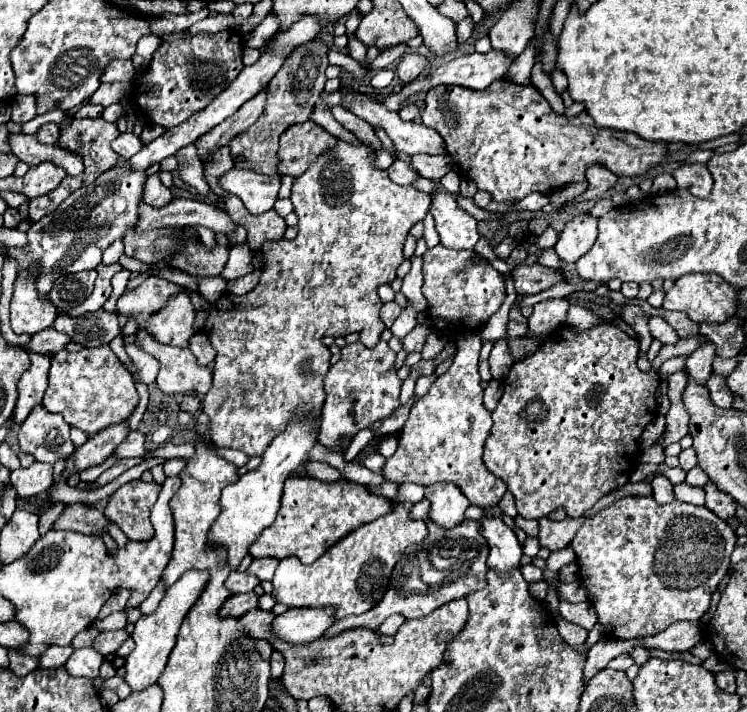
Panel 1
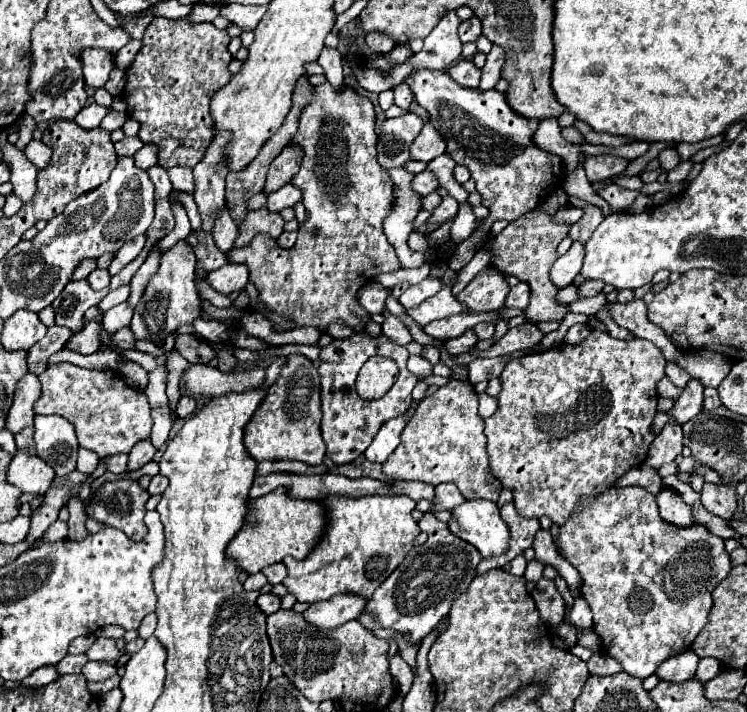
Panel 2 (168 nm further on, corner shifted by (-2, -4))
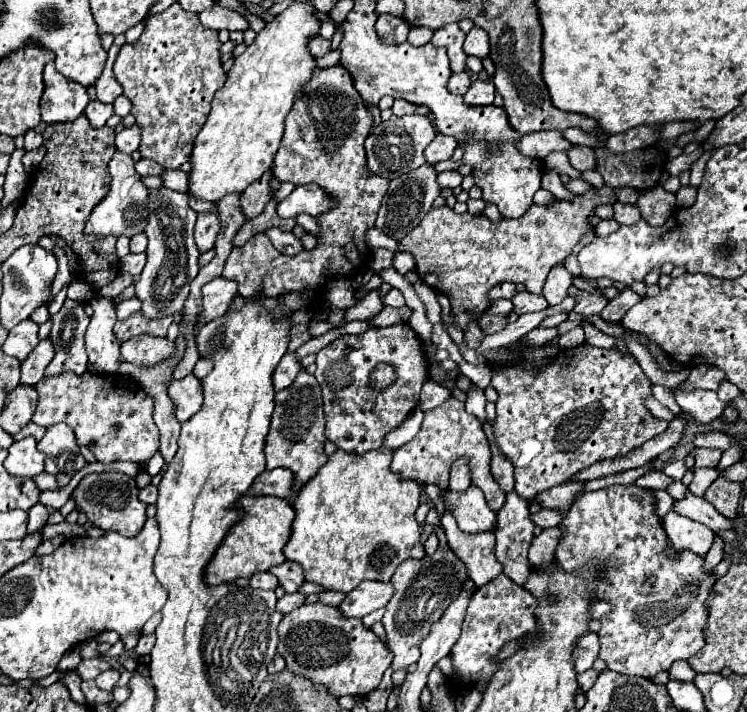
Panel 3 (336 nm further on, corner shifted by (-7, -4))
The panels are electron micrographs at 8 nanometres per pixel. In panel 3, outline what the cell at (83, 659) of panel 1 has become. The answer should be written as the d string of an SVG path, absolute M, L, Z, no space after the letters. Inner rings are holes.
M109 669L109 671L103 671L103 673L101 673L101 675L95 679L95 683L97 683L97 687L99 687L101 691L113 693L117 679L119 679L119 671L115 671L115 669Z

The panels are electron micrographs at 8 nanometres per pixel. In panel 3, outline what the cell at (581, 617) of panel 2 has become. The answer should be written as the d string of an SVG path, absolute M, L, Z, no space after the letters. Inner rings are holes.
M587 633L585 637L579 637L579 643L575 647L575 669L577 673L583 673L593 667L595 659L599 655L599 639L595 633Z

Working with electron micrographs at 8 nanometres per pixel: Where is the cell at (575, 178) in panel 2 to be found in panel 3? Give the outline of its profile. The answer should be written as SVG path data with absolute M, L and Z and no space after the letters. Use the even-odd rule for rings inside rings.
M604 219L595 227L595 233L599 237L606 237L616 232L619 227L615 219Z

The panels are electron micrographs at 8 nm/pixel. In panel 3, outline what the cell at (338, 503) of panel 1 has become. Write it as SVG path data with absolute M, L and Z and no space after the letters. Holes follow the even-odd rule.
M243 495L243 501L239 501L239 505L243 505L247 517L243 517L243 521L239 521L239 525L235 525L235 529L231 529L227 537L223 537L223 545L219 545L215 557L211 557L211 561L207 563L207 585L231 583L239 577L249 579L253 573L269 571L273 565L281 565L285 561L283 547L289 541L291 523L295 517L295 511L289 501L279 497Z

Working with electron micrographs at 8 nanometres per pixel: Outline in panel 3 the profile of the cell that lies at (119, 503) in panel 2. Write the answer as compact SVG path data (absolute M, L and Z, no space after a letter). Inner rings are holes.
M107 471L107 473L93 473L93 475L85 475L79 485L75 487L75 491L71 493L73 501L75 501L75 509L79 513L85 513L89 523L95 527L101 527L103 531L117 531L119 535L125 537L135 537L143 525L145 525L145 509L147 505L141 503L137 499L137 485L135 479L123 475L123 473L115 473L115 471Z

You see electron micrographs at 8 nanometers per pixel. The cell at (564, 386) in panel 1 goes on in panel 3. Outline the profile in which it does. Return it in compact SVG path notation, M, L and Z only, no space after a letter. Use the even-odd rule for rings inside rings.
M591 345L565 349L557 355L555 363L541 369L541 373L527 367L499 367L493 369L493 387L499 393L497 419L493 425L495 441L515 465L515 491L523 499L533 499L537 493L565 483L577 471L597 461L619 457L641 447L669 425L645 409L643 401L651 397L651 381L639 363L619 349L597 349Z

